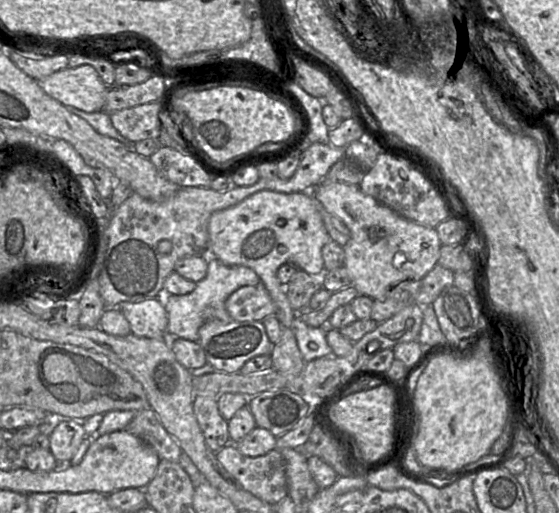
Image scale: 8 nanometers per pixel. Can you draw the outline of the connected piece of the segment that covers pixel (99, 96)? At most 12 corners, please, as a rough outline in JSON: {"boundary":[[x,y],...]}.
{"boundary":[[90,65],[36,80],[49,96],[85,112],[104,110],[107,86]]}

